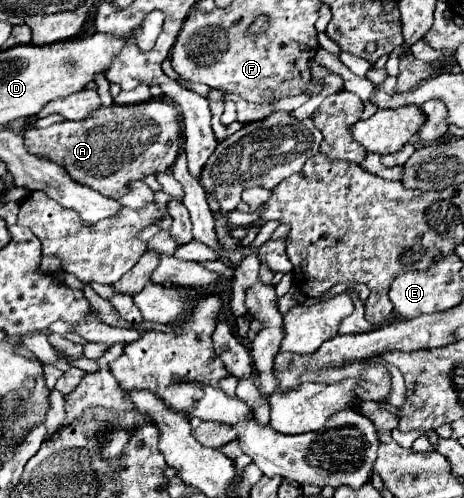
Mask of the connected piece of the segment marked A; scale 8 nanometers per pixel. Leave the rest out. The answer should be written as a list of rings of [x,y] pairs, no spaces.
[[[143,102],[131,106],[101,106],[97,108],[87,120],[81,122],[61,122],[49,128],[31,128],[25,132],[25,146],[31,154],[47,156],[59,166],[63,166],[69,176],[89,188],[95,188],[107,198],[119,198],[131,182],[143,180],[149,174],[167,172],[171,164],[177,160],[177,144],[179,144],[179,130],[177,130],[177,110],[173,104],[167,102]]]

